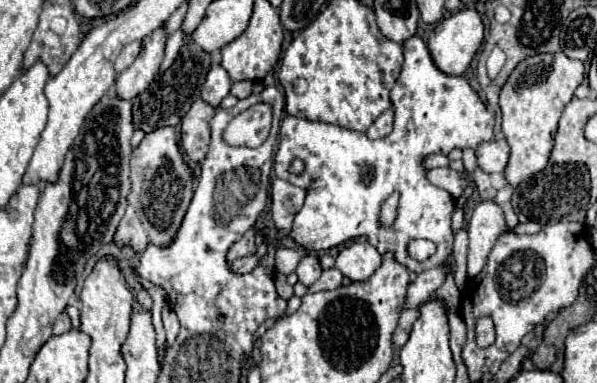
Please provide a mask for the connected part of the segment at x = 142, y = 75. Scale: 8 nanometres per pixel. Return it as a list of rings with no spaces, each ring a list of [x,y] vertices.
[[[163,24],[141,42],[141,52],[135,58],[135,62],[119,74],[115,82],[117,96],[131,100],[151,84],[151,80],[159,72],[165,52],[165,42],[167,42],[167,28]]]

